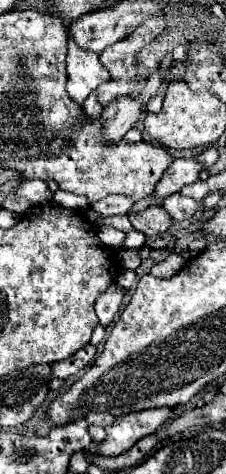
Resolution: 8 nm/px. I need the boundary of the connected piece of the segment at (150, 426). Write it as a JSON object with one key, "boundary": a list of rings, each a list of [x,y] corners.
{"boundary":[[[166,407],[122,415],[110,427],[106,427],[106,439],[98,445],[96,455],[116,457],[128,451],[142,437],[154,435],[170,419],[172,419],[172,409]]]}

